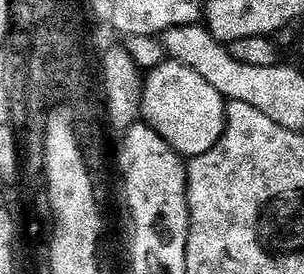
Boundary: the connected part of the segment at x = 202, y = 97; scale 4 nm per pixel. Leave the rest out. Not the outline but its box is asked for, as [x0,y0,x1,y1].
[143,62,228,157]

